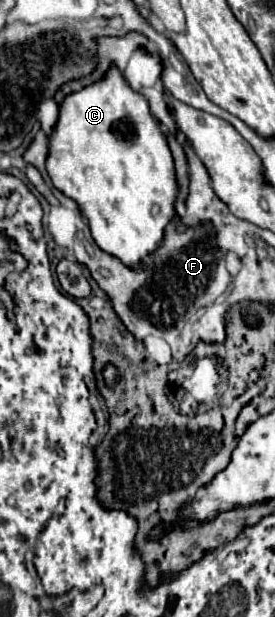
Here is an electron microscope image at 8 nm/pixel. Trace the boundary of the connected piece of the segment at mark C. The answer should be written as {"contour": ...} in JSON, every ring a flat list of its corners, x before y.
{"contour":[[109,67,99,81,63,99,57,123,49,137,45,165,53,185,79,205,81,213,87,217,95,243,103,251,115,255,129,267,139,267,141,259,161,245,159,239,163,239,163,231,175,209,177,183,173,157,165,135,149,111,147,99,129,87,117,67]]}

